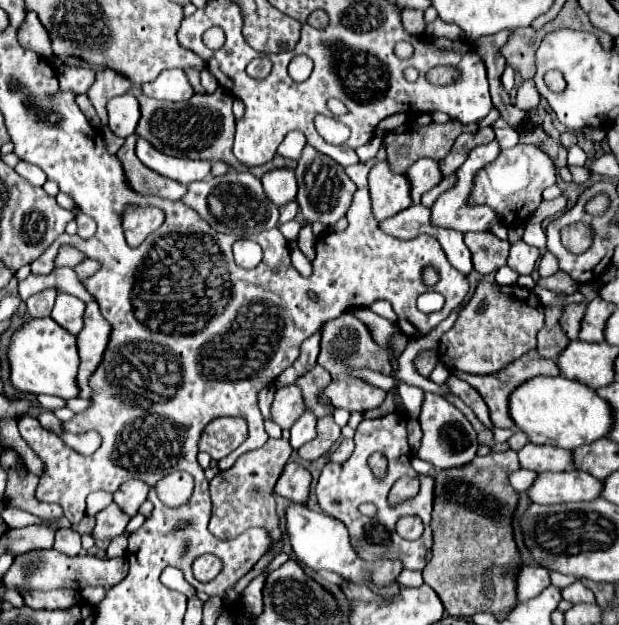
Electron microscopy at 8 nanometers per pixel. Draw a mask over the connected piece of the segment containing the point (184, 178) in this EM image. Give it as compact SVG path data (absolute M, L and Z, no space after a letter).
M137 138L137 158L151 168L153 172L171 178L181 184L191 184L195 180L205 180L209 176L211 162L207 160L185 160L185 158L173 158L167 154L161 154L155 150L147 140Z

